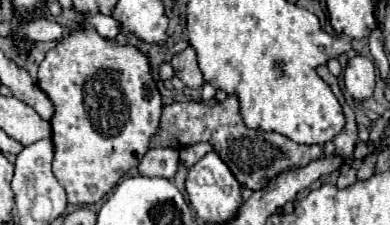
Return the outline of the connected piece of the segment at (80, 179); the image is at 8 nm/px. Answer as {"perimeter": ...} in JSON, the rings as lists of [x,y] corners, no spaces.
{"perimeter":[[[80,29],[60,39],[52,47],[38,69],[38,87],[48,95],[54,105],[52,141],[54,161],[52,173],[66,189],[68,203],[94,205],[102,201],[124,173],[140,163],[148,151],[150,137],[156,133],[162,115],[162,97],[152,79],[148,57],[132,43],[120,45],[116,39],[102,37],[96,29]]]}

